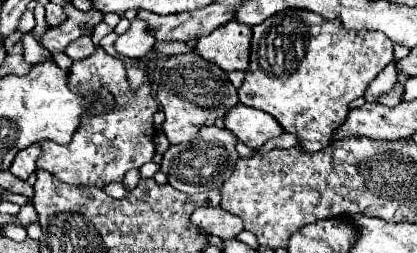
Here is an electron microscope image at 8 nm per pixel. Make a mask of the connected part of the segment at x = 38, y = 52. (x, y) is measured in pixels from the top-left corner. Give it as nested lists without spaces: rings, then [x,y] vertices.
[[[25,34],[23,36],[23,46],[25,46],[25,60],[31,62],[31,64],[37,64],[37,62],[43,62],[47,58],[53,60],[53,54],[49,54],[43,46],[39,46],[37,42],[31,42],[31,34]]]

